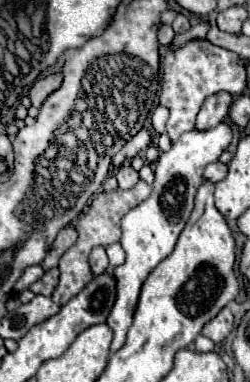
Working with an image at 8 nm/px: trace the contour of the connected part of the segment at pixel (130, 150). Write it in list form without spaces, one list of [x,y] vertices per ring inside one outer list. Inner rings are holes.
[[[141,129],[137,135],[133,135],[133,137],[125,143],[123,149],[119,151],[119,155],[123,155],[123,163],[129,161],[129,159],[133,159],[139,151],[145,151],[145,149],[149,147],[149,143],[151,143],[149,131],[147,131],[147,129]]]

